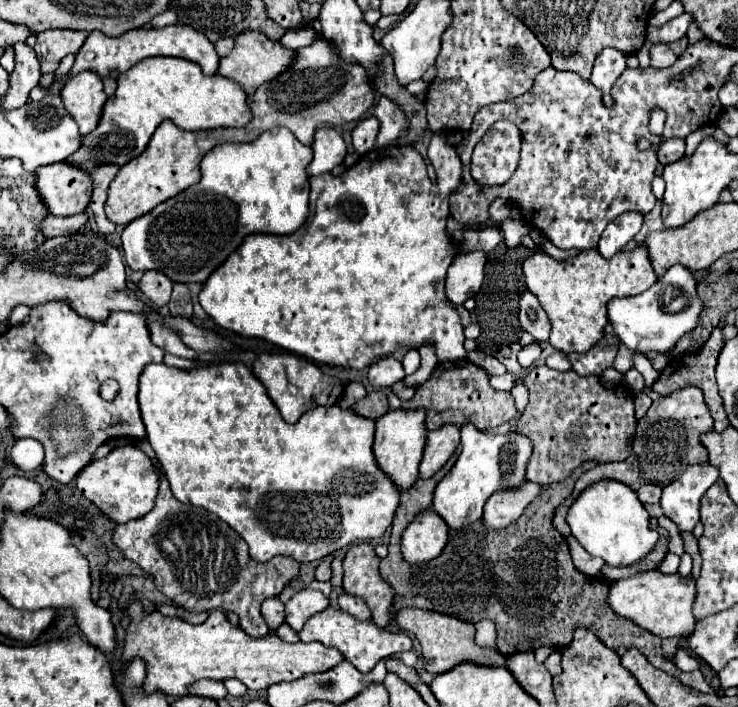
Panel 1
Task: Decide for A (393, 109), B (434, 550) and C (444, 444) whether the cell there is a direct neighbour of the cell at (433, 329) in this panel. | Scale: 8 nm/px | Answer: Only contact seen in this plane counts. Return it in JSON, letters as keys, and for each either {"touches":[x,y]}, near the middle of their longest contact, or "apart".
{"A":{"touches":[388,145]},"B":"apart","C":"apart"}

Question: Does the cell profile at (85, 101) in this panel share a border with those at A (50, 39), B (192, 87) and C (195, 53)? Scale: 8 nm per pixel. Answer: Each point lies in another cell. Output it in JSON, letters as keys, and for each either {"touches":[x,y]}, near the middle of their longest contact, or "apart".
{"A":"apart","B":{"touches":[98,119]},"C":{"touches":[83,71]}}

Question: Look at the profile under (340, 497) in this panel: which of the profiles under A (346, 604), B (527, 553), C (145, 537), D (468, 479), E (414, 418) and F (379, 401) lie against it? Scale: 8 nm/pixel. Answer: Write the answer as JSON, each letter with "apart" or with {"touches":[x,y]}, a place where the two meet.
{"A":"apart","B":{"touches":[396,509]},"C":{"touches":[229,527]},"D":"apart","E":{"touches":[379,464]},"F":{"touches":[361,415]}}

